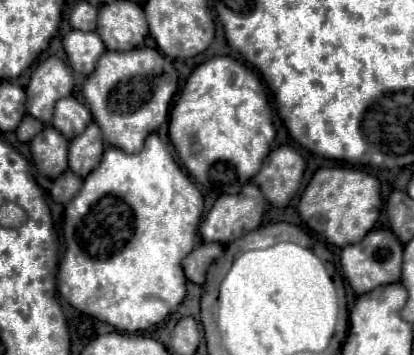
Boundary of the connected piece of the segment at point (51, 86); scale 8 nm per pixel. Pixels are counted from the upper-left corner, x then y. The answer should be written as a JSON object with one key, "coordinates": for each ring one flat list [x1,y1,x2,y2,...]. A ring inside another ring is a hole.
{"coordinates":[[48,57,34,69,26,87,28,113,48,125,52,121,56,101,68,97,72,87,74,79,70,67,58,57]]}

